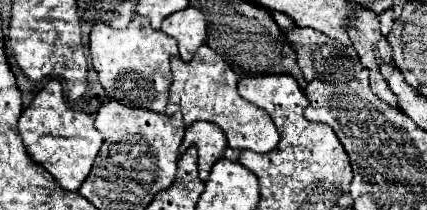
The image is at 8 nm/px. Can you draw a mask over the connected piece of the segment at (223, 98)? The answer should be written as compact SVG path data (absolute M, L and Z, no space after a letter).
M203 44L195 52L195 56L189 64L185 64L179 56L173 58L171 72L173 72L173 84L169 88L169 104L167 104L165 114L173 116L175 112L181 110L185 126L189 126L197 120L207 120L207 122L217 124L225 132L229 148L269 152L279 144L279 132L277 132L275 124L271 122L269 114L239 96L237 74L207 44Z

